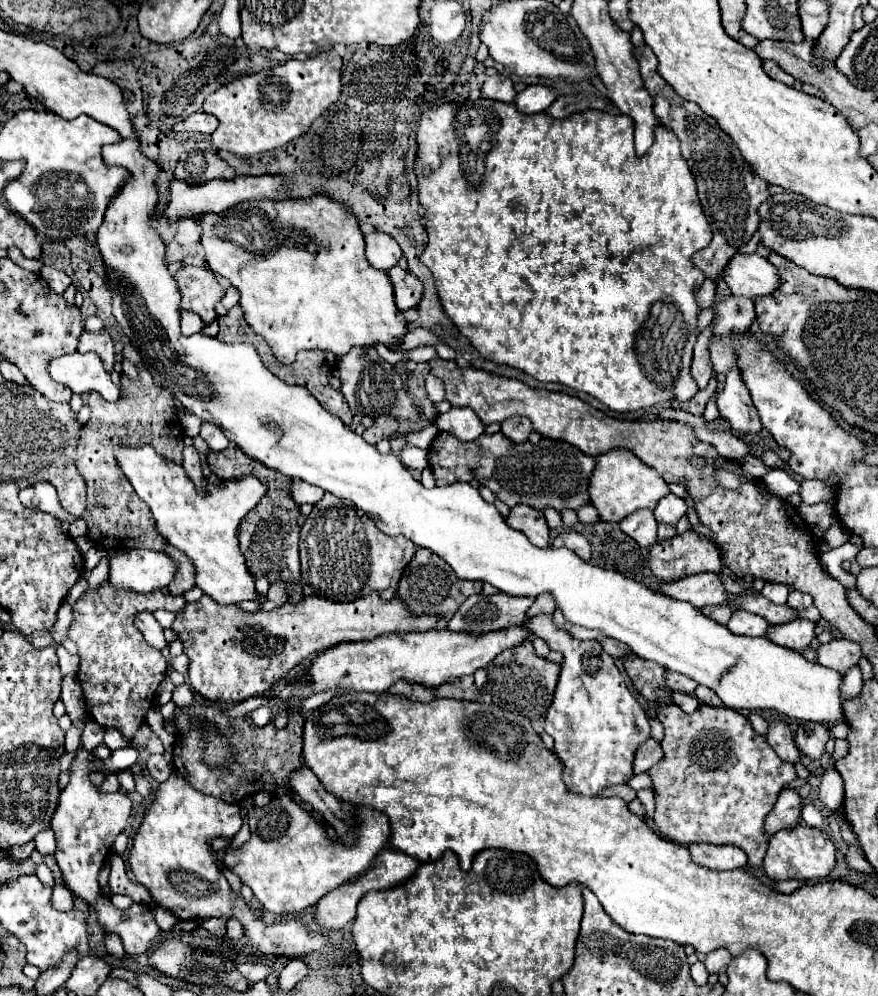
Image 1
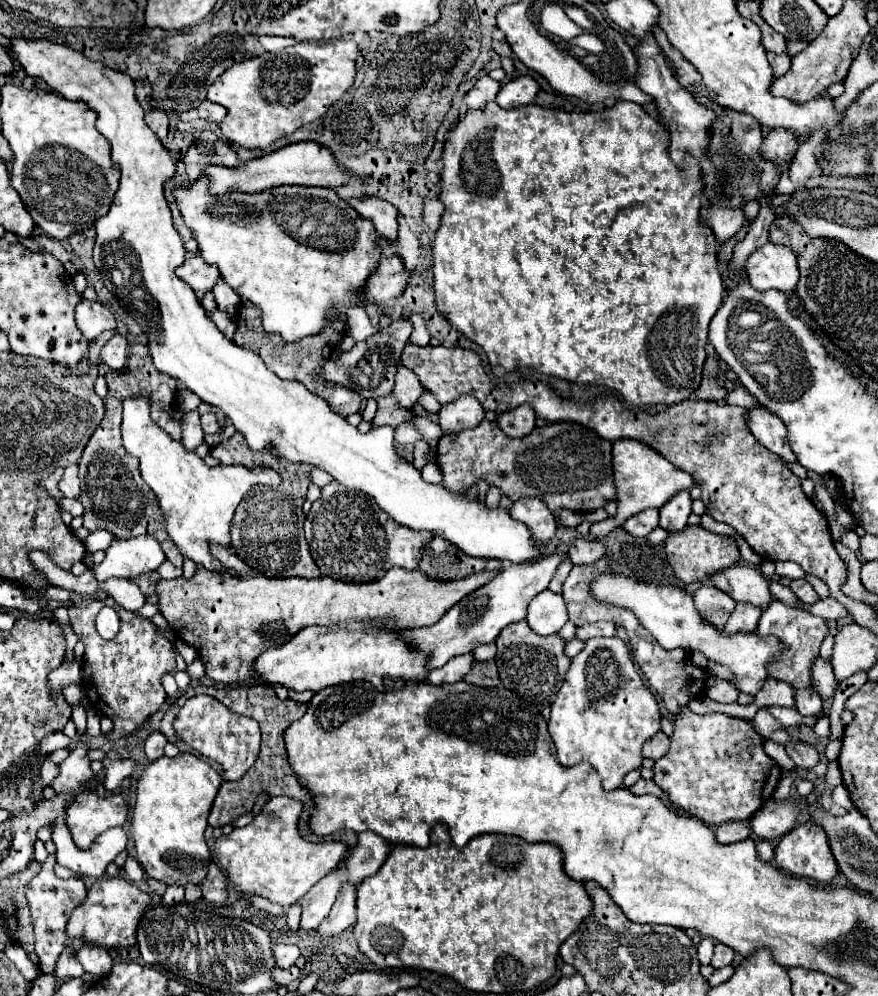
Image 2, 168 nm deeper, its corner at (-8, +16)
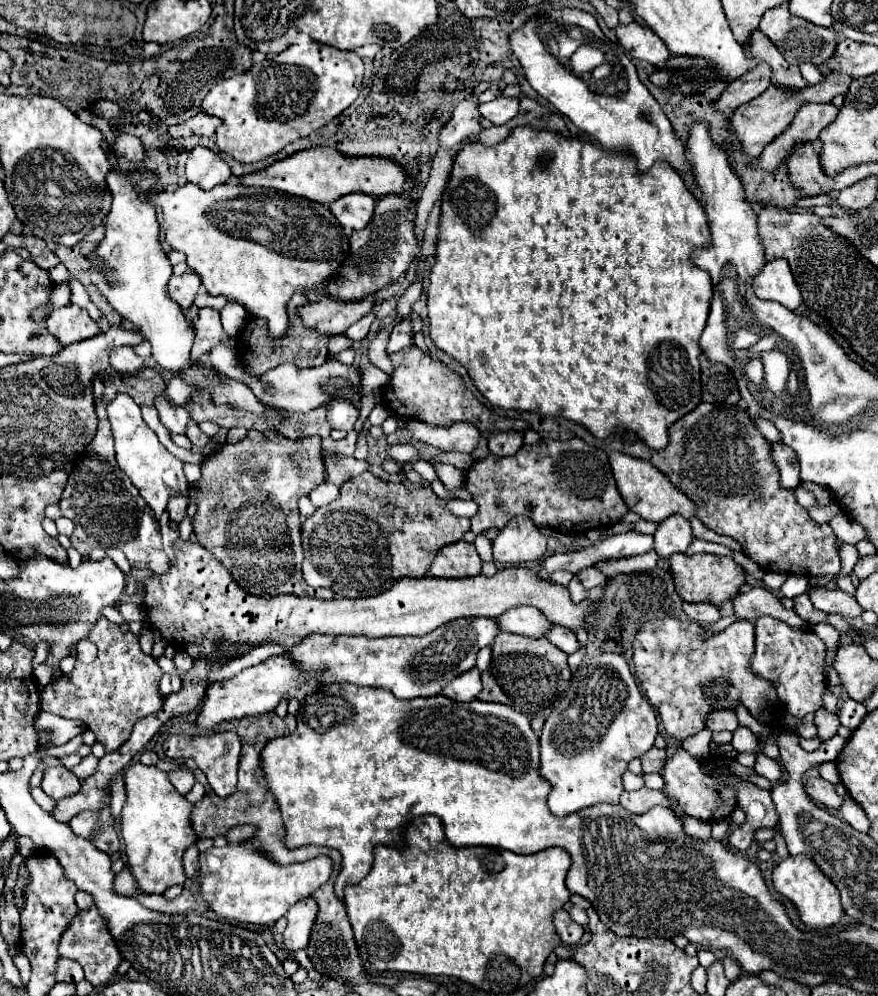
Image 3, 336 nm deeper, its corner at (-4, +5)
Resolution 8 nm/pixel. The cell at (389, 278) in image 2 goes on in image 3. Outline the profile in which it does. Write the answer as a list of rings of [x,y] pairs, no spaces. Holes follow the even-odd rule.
[[[323,295],[321,301],[301,307],[299,315],[307,327],[313,327],[323,335],[337,335],[345,333],[347,327],[371,313],[373,307],[375,295],[367,295],[361,301],[341,301]]]

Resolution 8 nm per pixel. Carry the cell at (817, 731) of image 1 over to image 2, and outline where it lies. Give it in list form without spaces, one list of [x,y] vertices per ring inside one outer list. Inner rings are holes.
[[[773,600],[763,610],[763,614],[759,618],[757,634],[759,636],[775,636],[783,644],[783,650],[779,652],[779,656],[773,662],[767,664],[769,678],[783,680],[783,682],[793,686],[793,690],[795,690],[795,706],[805,716],[821,716],[821,710],[823,710],[823,700],[819,698],[817,690],[811,684],[811,664],[819,656],[819,646],[825,640],[827,630],[829,630],[827,620],[817,618],[807,610],[789,608],[785,604],[777,602],[777,600]]]

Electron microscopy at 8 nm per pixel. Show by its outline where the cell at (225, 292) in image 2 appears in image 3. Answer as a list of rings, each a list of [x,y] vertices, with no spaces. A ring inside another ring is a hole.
[[[205,307],[199,311],[199,319],[193,323],[197,329],[197,339],[193,345],[193,359],[199,359],[203,353],[213,349],[217,343],[231,341],[231,337],[223,331],[219,311]]]

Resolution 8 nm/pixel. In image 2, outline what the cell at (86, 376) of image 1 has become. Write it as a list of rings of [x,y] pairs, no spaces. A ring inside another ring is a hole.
[[[115,334],[101,350],[101,360],[111,366],[113,370],[121,370],[127,362],[127,348],[129,348],[129,342],[125,336],[121,334]]]

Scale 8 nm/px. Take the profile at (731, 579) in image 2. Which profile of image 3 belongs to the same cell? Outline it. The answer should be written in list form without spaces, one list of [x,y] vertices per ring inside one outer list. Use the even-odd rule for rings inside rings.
[[[749,587],[733,597],[733,611],[739,619],[755,621],[761,615],[769,615],[789,623],[791,627],[805,627],[805,621],[779,603],[779,595],[765,587]]]

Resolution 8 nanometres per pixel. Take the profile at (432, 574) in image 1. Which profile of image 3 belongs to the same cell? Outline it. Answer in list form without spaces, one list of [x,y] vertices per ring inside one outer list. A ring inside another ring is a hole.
[[[457,541],[445,545],[437,551],[427,575],[429,577],[443,577],[443,579],[461,579],[461,577],[475,577],[481,573],[481,559],[475,551],[473,543]]]

